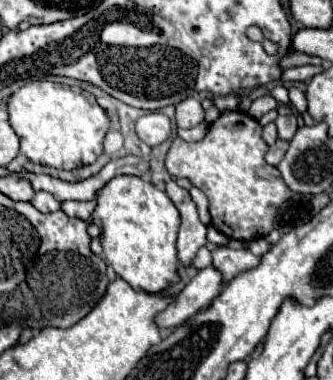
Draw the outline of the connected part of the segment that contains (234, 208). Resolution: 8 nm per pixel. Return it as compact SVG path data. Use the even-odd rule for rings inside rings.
M234 109L222 113L210 125L206 137L196 143L186 143L176 137L166 153L166 169L170 177L186 177L206 193L212 225L220 233L230 239L252 241L272 231L280 205L292 195L278 169L264 161L266 151L268 145L262 141L260 123L248 113Z

